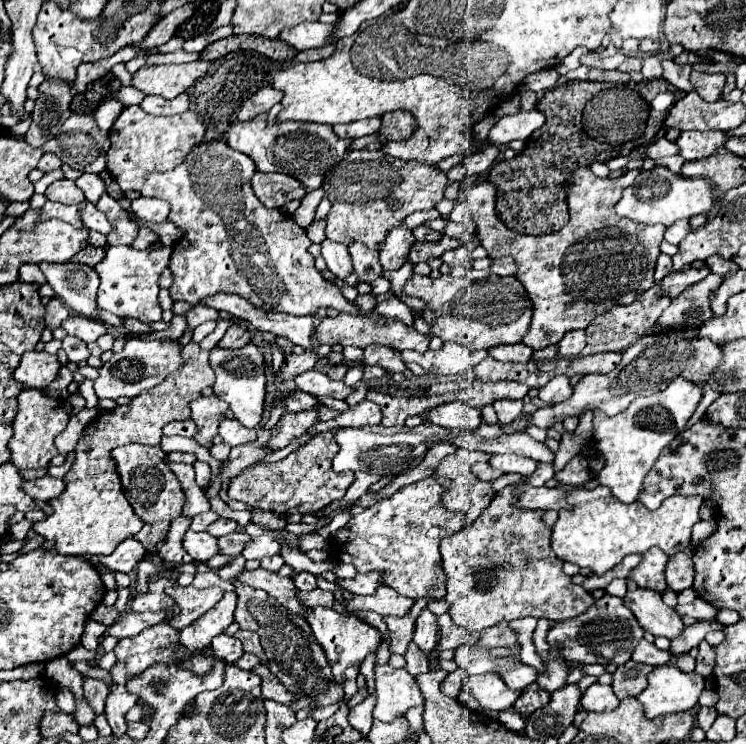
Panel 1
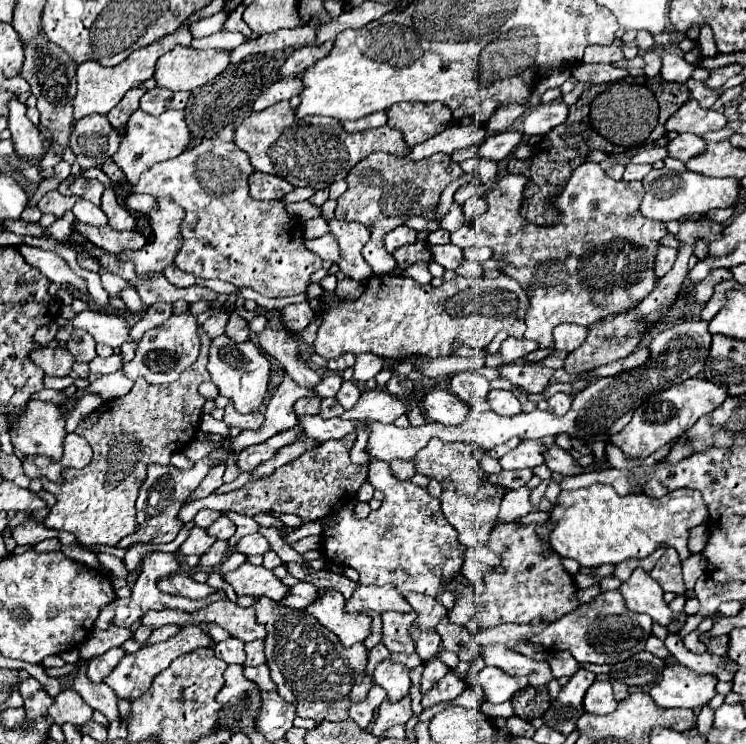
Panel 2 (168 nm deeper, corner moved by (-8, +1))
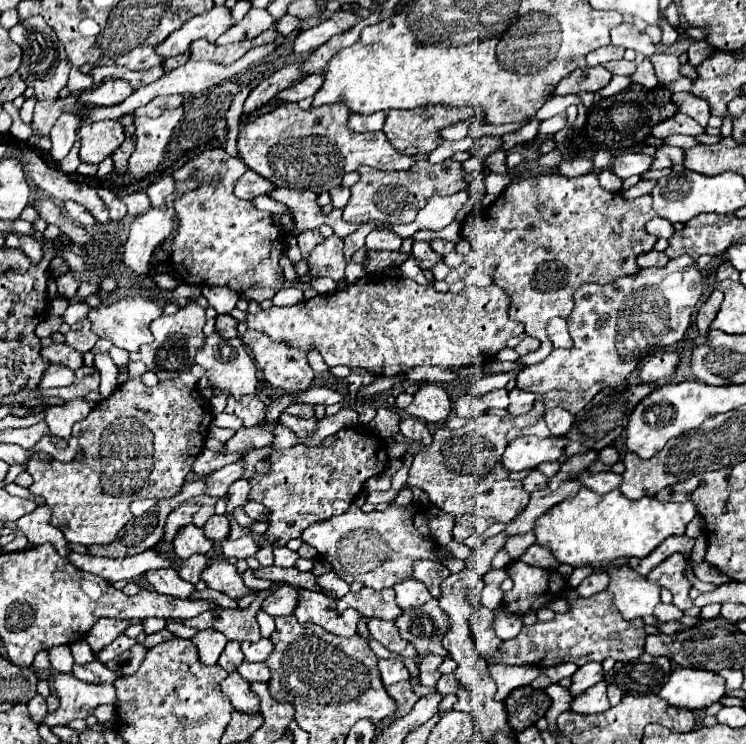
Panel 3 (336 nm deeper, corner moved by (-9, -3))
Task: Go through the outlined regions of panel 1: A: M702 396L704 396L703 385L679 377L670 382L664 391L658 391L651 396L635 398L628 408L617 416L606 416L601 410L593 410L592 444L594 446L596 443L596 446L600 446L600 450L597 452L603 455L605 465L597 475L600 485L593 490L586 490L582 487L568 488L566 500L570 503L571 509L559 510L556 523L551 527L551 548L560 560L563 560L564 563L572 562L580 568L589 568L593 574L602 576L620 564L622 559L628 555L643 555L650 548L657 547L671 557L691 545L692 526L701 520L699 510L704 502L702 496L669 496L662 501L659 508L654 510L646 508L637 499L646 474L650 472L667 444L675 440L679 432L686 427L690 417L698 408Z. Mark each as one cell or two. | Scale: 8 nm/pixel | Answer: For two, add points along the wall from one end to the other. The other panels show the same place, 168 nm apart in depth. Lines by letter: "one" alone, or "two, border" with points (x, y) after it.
A: two, border (600, 485), (605, 485), (621, 501), (629, 503), (636, 500)

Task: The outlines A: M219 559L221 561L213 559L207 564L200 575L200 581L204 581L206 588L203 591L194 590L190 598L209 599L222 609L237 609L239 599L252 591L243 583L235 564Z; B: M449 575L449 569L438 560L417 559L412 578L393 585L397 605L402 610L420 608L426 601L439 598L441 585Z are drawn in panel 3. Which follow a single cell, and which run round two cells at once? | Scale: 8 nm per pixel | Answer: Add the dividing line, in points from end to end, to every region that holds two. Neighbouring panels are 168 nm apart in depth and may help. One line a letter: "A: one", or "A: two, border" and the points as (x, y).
A: two, border (206, 587), (219, 590), (238, 600)
B: two, border (412, 578), (417, 578), (432, 597)

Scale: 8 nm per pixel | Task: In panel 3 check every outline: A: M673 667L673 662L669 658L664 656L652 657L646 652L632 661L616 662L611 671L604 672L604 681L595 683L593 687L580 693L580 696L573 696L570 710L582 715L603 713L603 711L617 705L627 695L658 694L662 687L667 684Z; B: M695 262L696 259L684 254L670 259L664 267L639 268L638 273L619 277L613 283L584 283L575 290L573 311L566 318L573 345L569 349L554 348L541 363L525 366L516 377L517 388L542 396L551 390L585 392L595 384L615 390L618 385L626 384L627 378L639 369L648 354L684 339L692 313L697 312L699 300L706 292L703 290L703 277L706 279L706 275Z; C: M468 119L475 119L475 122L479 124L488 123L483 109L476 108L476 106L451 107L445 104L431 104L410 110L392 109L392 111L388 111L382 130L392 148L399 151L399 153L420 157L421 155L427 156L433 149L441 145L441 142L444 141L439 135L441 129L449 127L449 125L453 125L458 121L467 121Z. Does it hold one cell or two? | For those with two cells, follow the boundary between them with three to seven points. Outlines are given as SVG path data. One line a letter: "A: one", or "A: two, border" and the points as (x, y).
A: two, border (604, 679), (608, 703), (611, 706)
B: one
C: one

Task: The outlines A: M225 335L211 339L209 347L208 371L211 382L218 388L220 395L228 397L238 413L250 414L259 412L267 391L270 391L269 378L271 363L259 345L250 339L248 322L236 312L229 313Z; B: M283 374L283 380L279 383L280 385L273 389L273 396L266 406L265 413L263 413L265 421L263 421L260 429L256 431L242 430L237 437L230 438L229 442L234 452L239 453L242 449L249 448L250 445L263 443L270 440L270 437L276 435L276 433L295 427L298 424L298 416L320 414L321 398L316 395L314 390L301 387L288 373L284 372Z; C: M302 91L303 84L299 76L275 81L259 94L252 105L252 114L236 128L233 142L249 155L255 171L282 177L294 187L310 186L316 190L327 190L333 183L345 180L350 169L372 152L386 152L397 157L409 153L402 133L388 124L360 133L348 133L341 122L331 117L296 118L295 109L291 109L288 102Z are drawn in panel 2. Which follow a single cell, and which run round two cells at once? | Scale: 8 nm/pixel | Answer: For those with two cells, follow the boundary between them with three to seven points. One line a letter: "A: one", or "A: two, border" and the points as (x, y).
A: two, border (225, 334), (237, 343), (249, 340)
B: two, border (317, 397), (300, 398), (293, 405), (293, 410), (297, 416)
C: two, border (288, 101), (280, 100), (264, 110), (252, 113)

